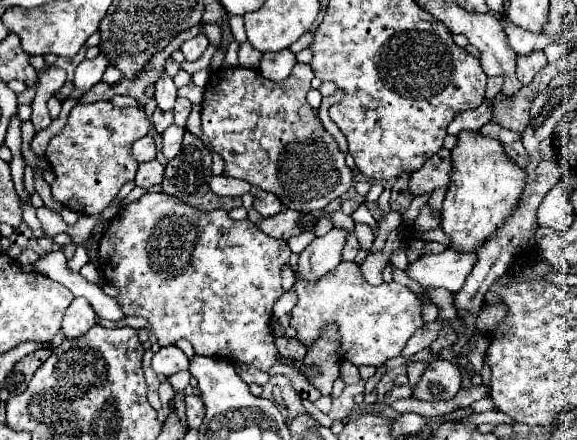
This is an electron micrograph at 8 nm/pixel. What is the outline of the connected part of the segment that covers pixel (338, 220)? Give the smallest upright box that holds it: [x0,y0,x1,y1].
[332,210,354,238]

